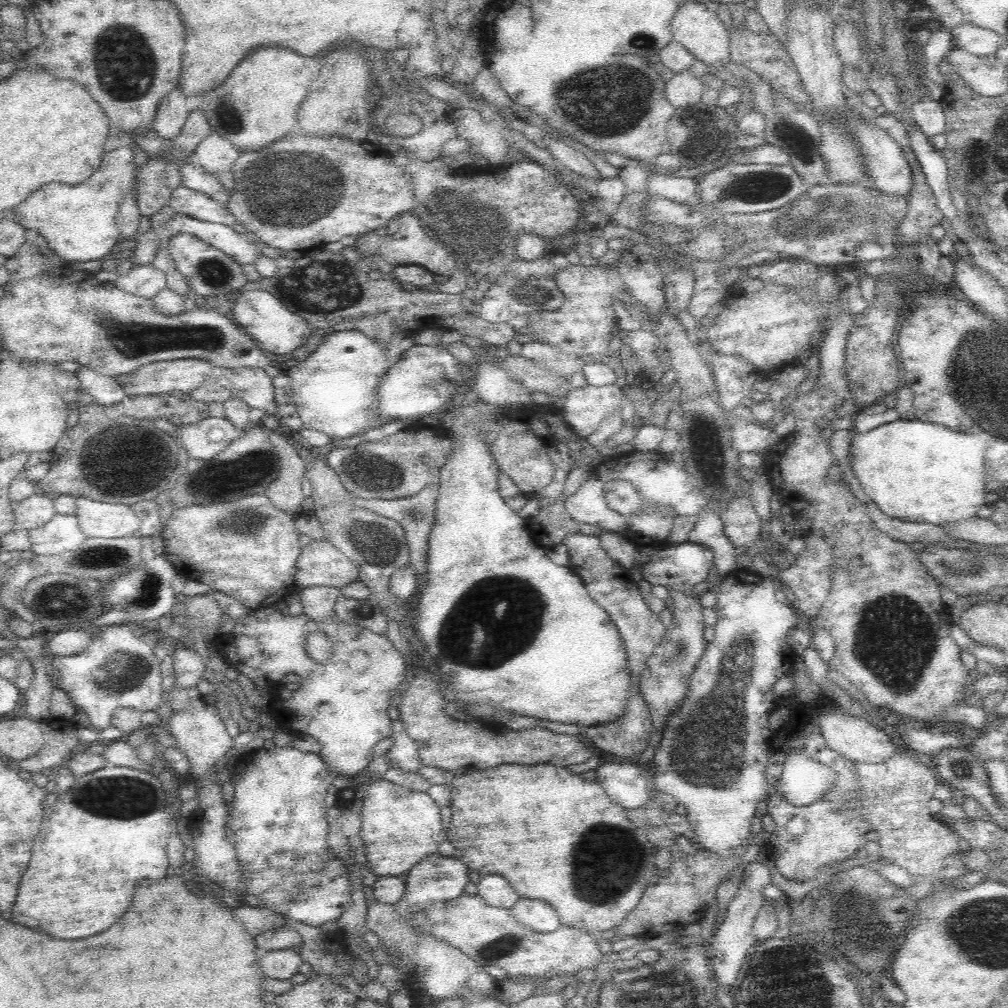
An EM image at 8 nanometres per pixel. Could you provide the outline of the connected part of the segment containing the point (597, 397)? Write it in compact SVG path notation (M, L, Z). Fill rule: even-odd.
M587 384L573 388L565 398L562 409L565 421L572 427L572 432L584 441L586 436L598 430L602 420L623 404L625 389L615 384L592 386Z

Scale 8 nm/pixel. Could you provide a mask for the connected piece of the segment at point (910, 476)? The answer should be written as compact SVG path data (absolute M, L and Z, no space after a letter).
M906 418L866 432L852 431L849 458L862 490L884 514L940 525L972 518L985 503L984 452L986 448L978 438Z

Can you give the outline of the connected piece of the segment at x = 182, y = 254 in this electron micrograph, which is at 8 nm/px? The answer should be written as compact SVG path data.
M190 233L175 234L175 237L170 238L166 244L174 266L180 274L184 275L184 280L188 281L188 288L193 294L201 297L219 297L240 291L248 282L240 269L240 263Z

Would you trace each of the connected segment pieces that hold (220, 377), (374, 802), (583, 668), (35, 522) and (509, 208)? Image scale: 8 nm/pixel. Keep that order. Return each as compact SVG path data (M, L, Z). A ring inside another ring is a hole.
M199 358L147 362L136 366L122 384L127 396L141 396L180 391L196 401L224 403L233 397L240 397L251 409L263 410L266 415L275 415L277 411L273 378L264 369L225 369L212 365Z
M383 777L366 786L359 835L366 845L368 869L379 877L405 877L424 856L438 852L440 842L446 840L440 810L430 795L398 786Z
M472 365L465 367L462 386L458 388L457 394L447 404L447 407L441 411L441 414L448 412L454 415L452 428L450 428L452 429L452 450L439 474L435 523L429 536L427 552L428 584L424 586L424 590L419 596L416 622L414 622L414 628L418 630L417 637L424 643L426 651L430 652L430 657L440 666L439 678L452 682L451 688L457 694L457 698L465 704L477 702L478 704L493 706L495 710L507 710L514 714L536 719L575 724L584 729L616 722L616 720L622 718L621 714L626 710L628 699L636 690L637 684L628 667L628 654L624 649L621 634L612 620L608 618L609 615L594 602L594 599L588 596L587 586L584 586L584 582L580 580L581 576L576 574L574 570L570 570L569 566L556 565L546 556L544 552L547 548L538 546L527 527L527 521L520 517L516 511L512 511L500 496L497 483L500 470L488 443L484 440L483 426L486 424L486 419L483 417L483 410L481 410L481 403L484 401L480 401L480 397L476 395L476 390L473 389L474 369ZM508 658L514 658L514 660L518 658L518 660L528 660L528 662L502 662L502 660L508 660Z
M36 493L24 498L22 502L15 502L13 511L16 527L26 530L44 526L57 513L52 496Z
M411 157L403 167L405 178L414 190L416 206L413 212L420 218L420 224L429 232L436 233L437 242L451 252L456 266L464 266L468 274L486 274L486 278L492 278L492 288L488 288L484 300L480 301L479 315L484 322L502 325L518 315L531 314L532 306L540 308L548 302L548 308L556 310L564 300L563 292L556 290L557 284L552 277L521 280L507 272L516 260L515 246L519 234L530 233L545 239L570 234L578 218L588 209L584 206L585 199L570 194L571 182L562 177L552 162L539 164L527 157L511 165L491 163L487 168L468 165L453 169L442 158L422 161Z

